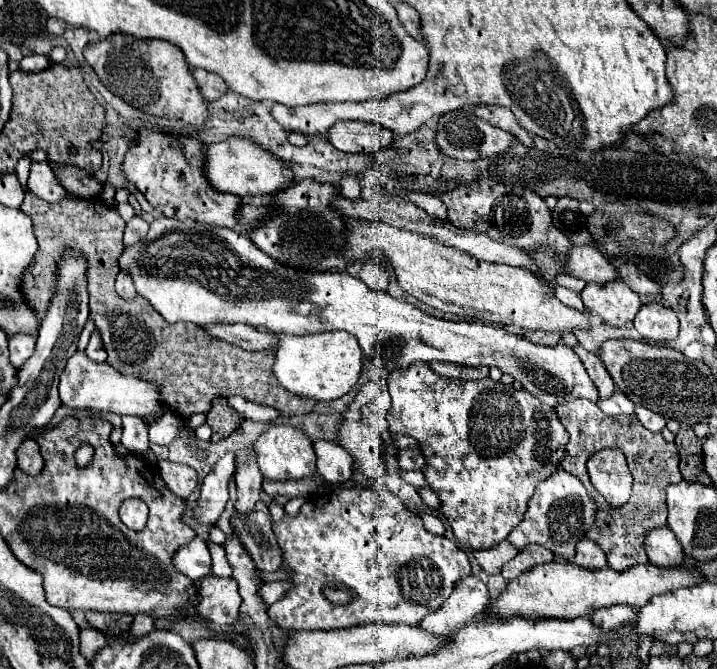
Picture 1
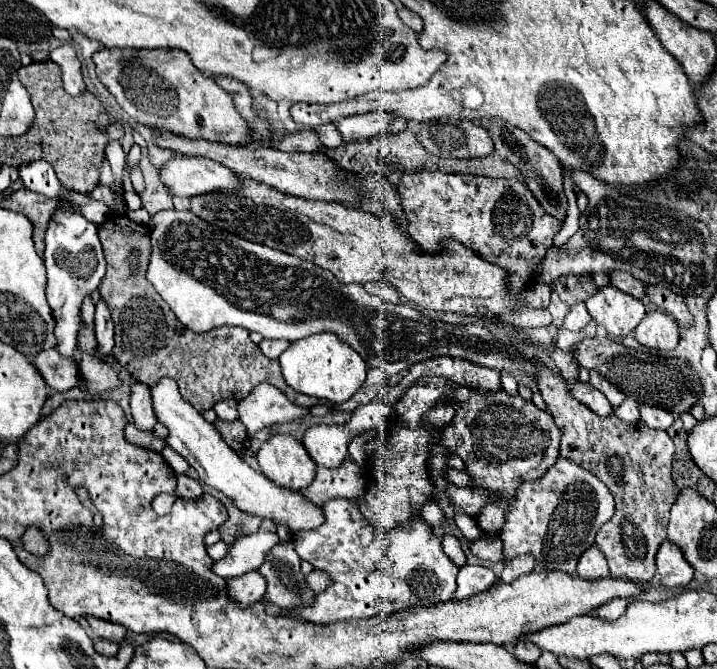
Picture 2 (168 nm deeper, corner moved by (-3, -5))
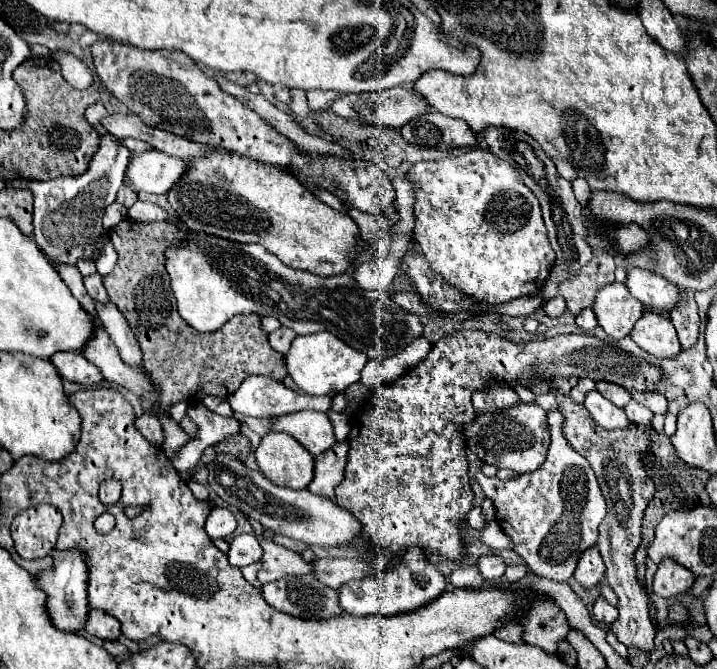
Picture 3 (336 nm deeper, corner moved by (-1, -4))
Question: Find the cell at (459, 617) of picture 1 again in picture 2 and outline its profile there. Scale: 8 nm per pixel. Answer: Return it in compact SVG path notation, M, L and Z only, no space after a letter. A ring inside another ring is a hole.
M465 565L457 575L455 597L465 599L465 597L471 597L471 595L475 595L479 591L487 591L487 587L491 587L495 581L497 581L497 577L495 577L491 567Z

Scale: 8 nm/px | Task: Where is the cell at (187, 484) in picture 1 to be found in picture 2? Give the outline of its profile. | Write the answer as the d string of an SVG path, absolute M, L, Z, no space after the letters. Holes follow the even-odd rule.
M179 475L177 477L177 495L183 497L183 499L199 499L203 495L203 489L201 489L201 483L187 477L187 475Z

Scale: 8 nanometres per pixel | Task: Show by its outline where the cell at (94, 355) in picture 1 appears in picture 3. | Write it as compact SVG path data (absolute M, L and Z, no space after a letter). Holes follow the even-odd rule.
M99 274L85 278L85 288L87 288L89 296L91 296L95 302L109 302L109 296L107 296L107 292L105 292L105 286L103 286Z

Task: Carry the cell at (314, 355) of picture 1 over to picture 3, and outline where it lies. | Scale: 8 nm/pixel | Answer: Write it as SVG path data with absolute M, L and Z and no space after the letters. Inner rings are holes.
M317 332L309 336L295 336L291 350L285 356L287 372L295 380L295 384L313 396L325 396L329 392L343 392L347 386L359 380L359 374L367 362L365 354L353 350L337 336L329 332Z

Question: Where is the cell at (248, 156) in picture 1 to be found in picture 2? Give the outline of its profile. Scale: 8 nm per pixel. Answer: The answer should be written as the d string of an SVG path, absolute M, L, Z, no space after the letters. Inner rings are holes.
M171 157L159 167L159 179L173 197L191 197L215 189L235 189L239 177L219 163L199 157Z

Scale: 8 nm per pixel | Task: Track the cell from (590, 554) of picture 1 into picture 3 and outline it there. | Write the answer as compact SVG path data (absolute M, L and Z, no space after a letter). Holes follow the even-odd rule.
M591 546L589 550L585 550L585 554L581 554L573 576L581 586L587 586L587 588L597 586L603 580L605 564L603 564L603 558L601 558L597 546Z

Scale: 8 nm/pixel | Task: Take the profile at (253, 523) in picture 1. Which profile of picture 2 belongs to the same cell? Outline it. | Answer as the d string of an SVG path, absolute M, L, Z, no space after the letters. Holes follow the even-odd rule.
M293 543L277 545L259 569L267 579L265 601L279 609L301 609L315 601L315 593L309 589L305 575L299 571L299 555Z

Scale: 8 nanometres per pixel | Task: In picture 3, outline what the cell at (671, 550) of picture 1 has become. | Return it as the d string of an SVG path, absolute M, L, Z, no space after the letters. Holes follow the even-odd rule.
M667 558L665 562L659 562L651 590L657 596L671 598L687 592L693 586L693 582L695 582L695 576L689 570L685 570L681 564Z

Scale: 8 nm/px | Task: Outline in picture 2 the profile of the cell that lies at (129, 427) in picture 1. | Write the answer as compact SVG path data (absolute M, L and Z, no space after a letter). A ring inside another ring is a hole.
M133 379L131 383L131 415L133 415L133 423L139 429L153 429L157 425L149 385L137 379Z

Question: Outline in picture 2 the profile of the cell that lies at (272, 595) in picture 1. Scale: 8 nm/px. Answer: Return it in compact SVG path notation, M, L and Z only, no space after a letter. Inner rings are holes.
M313 569L313 571L307 575L307 583L309 583L309 587L311 587L315 593L321 593L321 591L325 591L333 581L331 581L331 577L329 577L327 573Z

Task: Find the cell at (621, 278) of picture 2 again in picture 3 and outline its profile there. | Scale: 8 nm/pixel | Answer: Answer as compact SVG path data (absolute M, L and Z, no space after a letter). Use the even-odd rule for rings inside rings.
M629 270L625 286L629 292L645 304L645 308L653 308L657 312L669 312L679 300L679 288L665 278L651 274L649 270Z

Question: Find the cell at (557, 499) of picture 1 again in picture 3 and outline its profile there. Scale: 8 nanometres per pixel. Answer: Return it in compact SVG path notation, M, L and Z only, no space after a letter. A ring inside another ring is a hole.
M557 410L547 412L549 426L551 426L551 444L547 452L547 460L543 466L535 472L521 474L511 480L499 480L499 478L487 478L481 471L475 474L479 486L483 488L485 496L491 496L495 502L495 516L501 526L501 530L511 538L513 552L519 554L519 558L529 566L529 570L539 578L549 578L557 582L567 582L573 576L573 570L577 566L579 556L591 548L597 542L597 528L601 520L605 518L605 498L601 494L601 488L597 484L597 478L589 466L589 462L579 456L563 438L561 434L561 414Z

